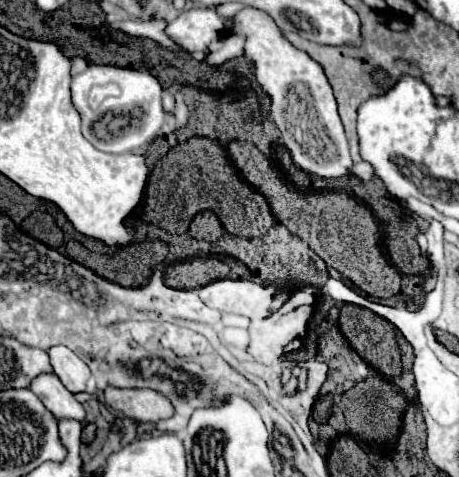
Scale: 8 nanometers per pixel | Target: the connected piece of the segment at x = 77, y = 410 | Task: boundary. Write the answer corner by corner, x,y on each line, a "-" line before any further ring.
40,374
38,378
32,380
30,390
42,400
46,410
54,414
54,420
60,422
62,418
70,418
84,422
86,412
82,404
64,388
64,384
56,374

